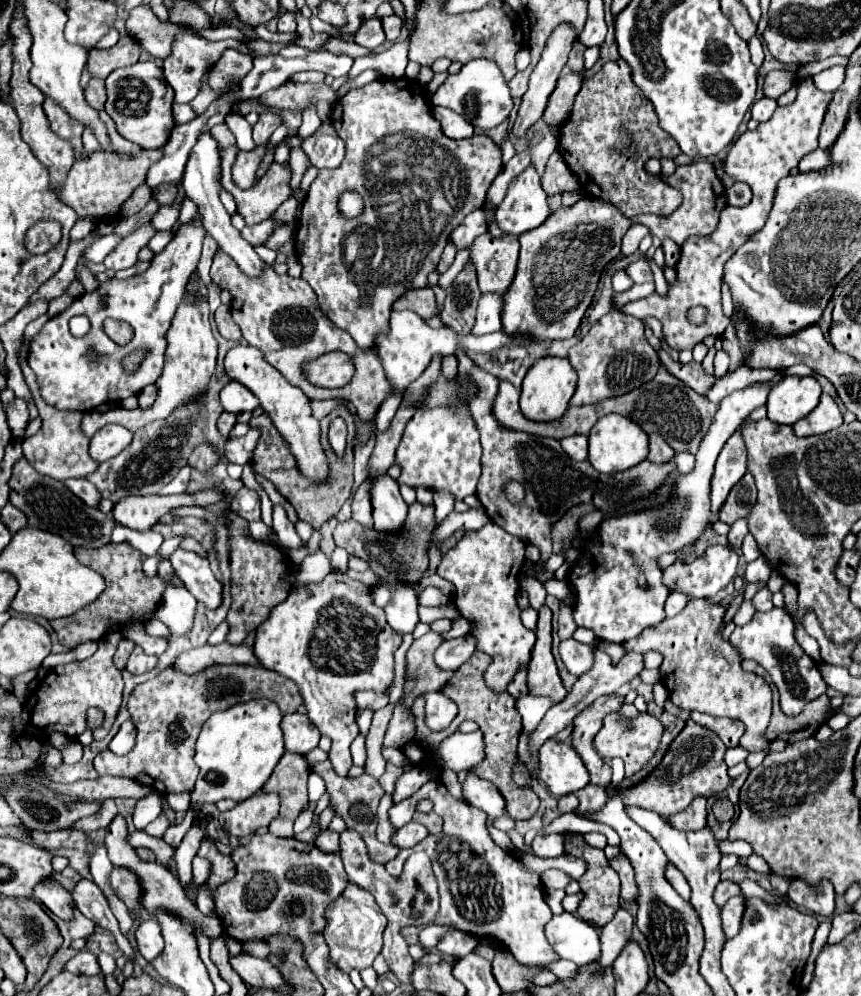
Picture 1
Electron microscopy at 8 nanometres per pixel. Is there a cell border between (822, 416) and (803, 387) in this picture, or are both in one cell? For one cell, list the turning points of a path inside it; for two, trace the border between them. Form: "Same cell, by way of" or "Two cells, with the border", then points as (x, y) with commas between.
Two cells, with the border (792, 425), (802, 420), (802, 418), (808, 417), (808, 414), (811, 414), (812, 410), (815, 410), (816, 406), (820, 403), (820, 398), (823, 394)

